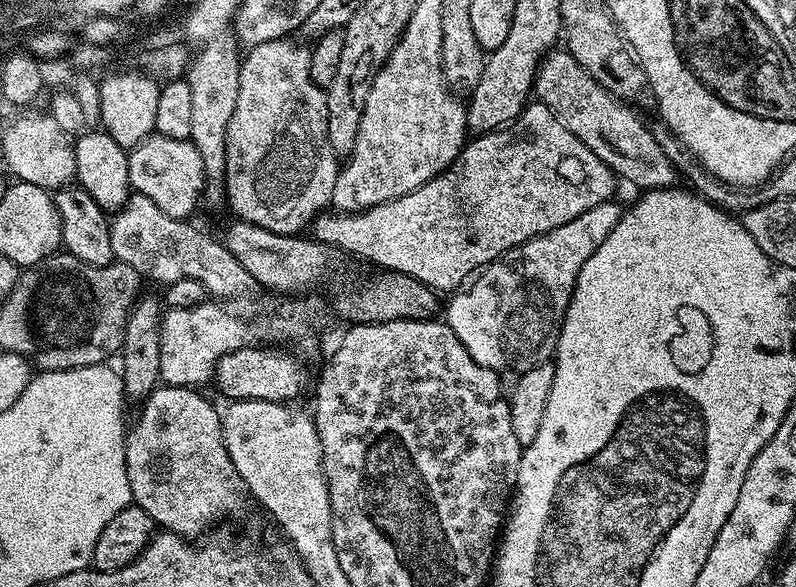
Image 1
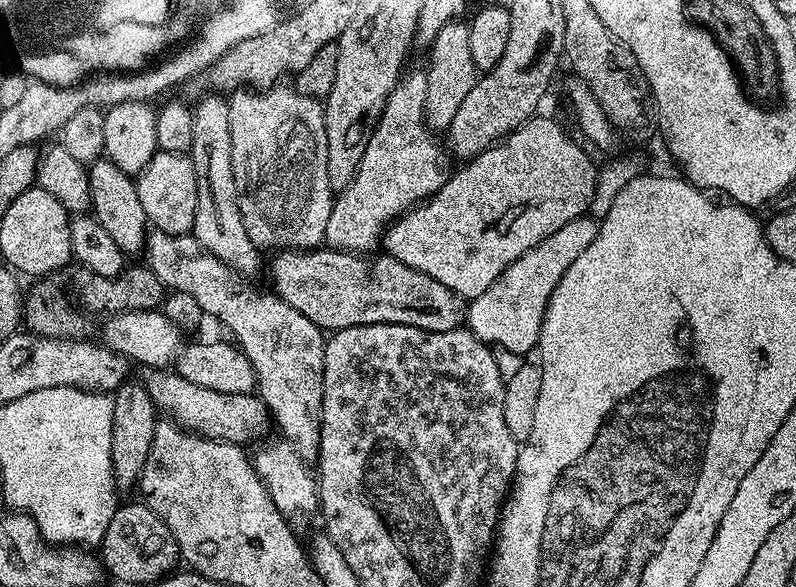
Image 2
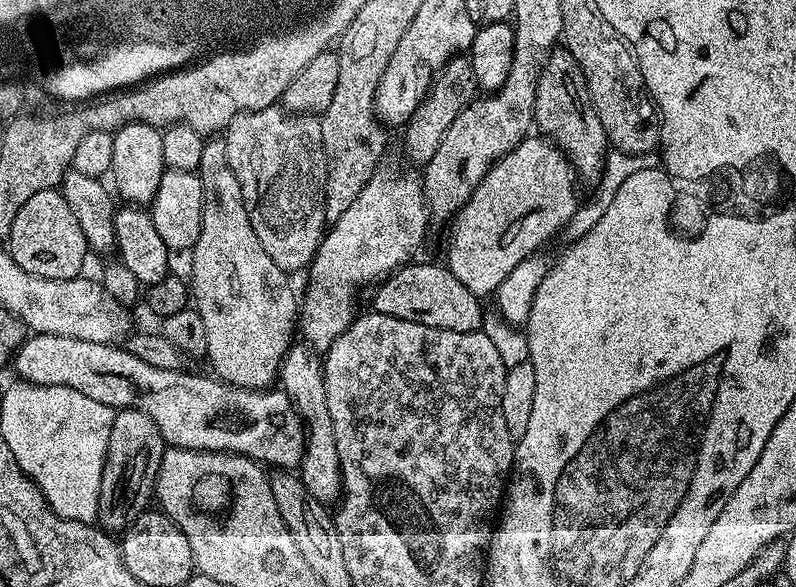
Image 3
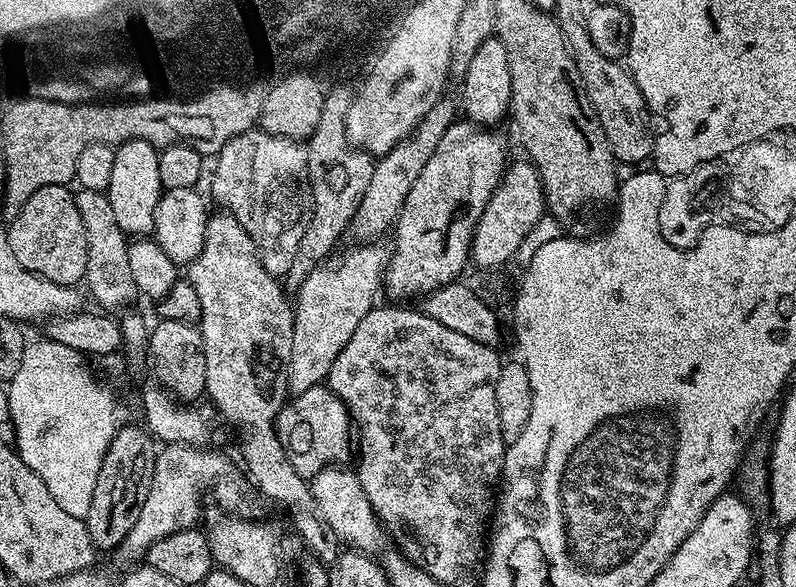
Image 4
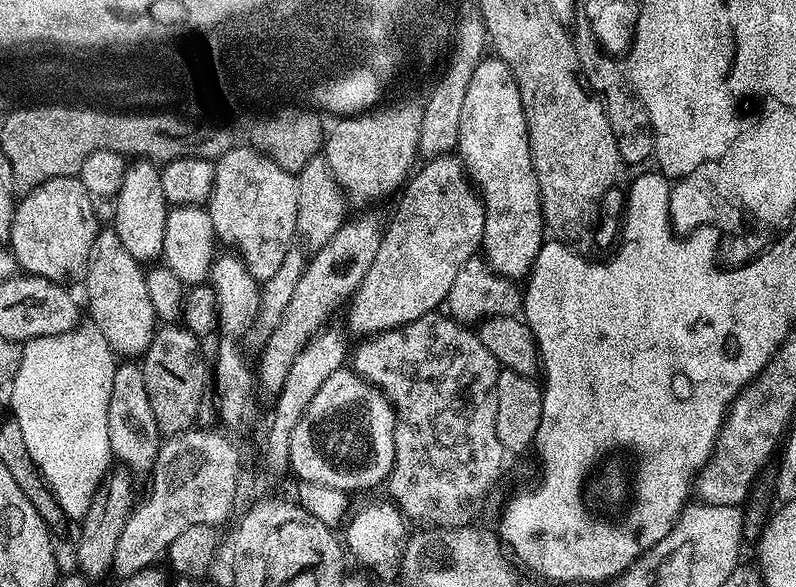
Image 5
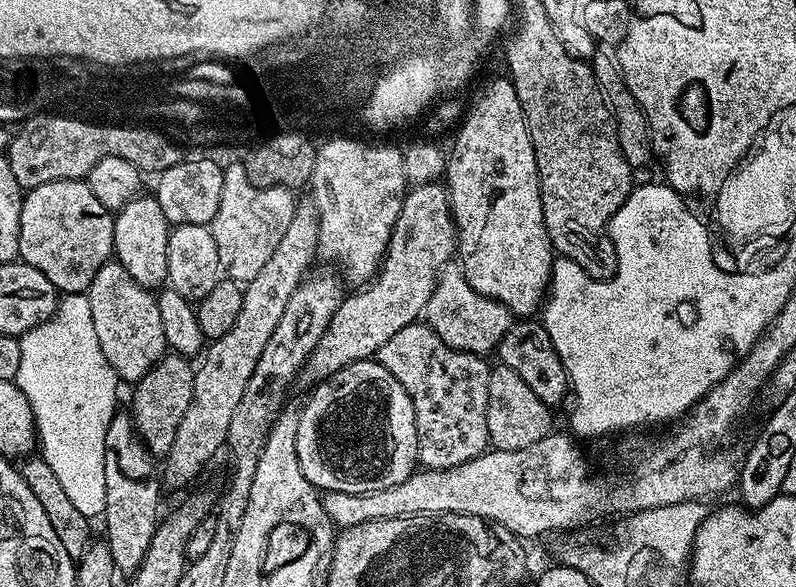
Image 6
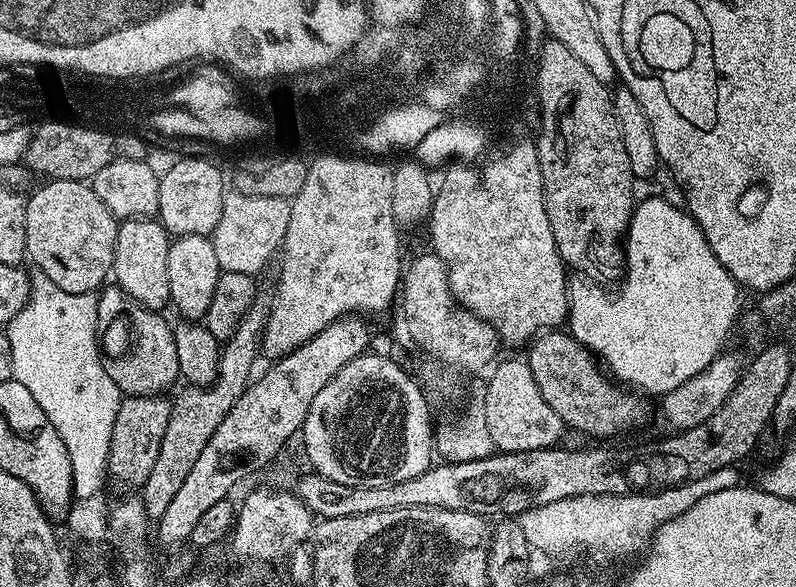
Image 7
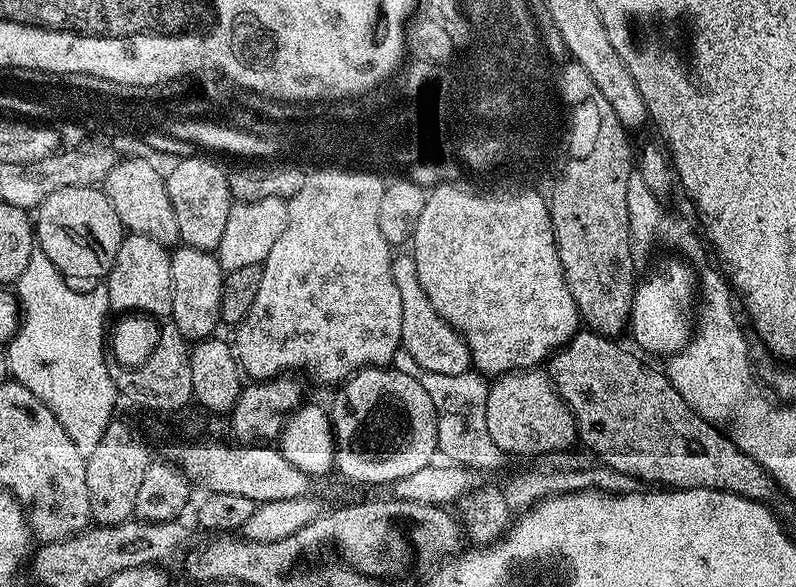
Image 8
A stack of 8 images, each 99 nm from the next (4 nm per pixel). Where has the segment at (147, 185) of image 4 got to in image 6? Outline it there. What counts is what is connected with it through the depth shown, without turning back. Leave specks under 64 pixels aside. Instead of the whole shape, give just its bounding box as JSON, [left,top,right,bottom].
[112,194,170,290]

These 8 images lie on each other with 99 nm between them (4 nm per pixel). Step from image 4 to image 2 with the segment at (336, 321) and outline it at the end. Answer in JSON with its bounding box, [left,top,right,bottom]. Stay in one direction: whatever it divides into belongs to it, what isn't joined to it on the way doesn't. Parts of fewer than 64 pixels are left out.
[324,71,446,254]

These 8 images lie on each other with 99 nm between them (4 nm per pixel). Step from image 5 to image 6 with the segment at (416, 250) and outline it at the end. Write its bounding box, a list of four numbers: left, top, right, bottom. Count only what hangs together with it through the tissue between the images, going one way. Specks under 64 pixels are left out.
[302,183,457,382]

